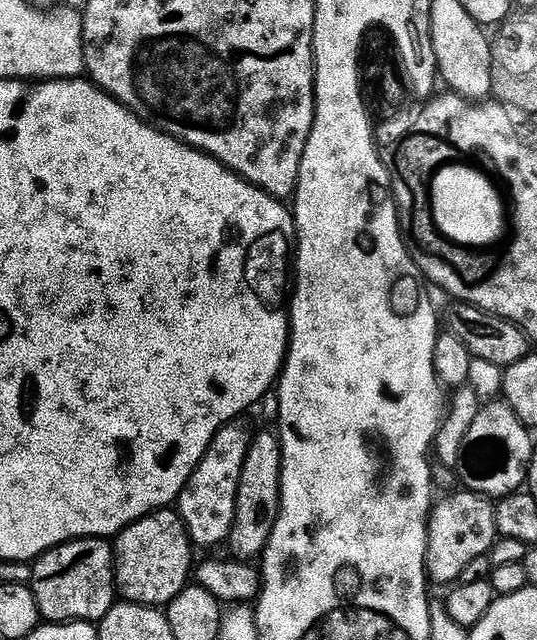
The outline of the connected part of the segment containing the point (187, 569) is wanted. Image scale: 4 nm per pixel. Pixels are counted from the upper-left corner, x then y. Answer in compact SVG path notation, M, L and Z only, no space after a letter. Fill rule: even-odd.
M175 509L152 511L150 515L131 523L125 530L119 532L114 540L113 550L115 553L115 586L118 594L129 603L144 603L146 607L166 605L173 597L183 592L193 573L191 536L187 534L187 526L184 525L182 517Z

